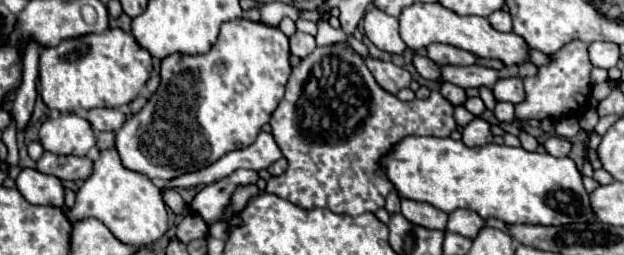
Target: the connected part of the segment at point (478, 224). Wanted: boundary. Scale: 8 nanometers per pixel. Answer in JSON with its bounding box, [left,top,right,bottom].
[447,209,485,239]

